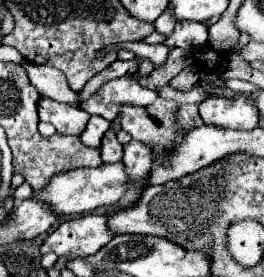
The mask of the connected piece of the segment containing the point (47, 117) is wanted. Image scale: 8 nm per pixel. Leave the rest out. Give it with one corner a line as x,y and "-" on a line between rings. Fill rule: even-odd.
42,98
38,104
40,122
50,122
60,134
74,134
80,136
88,124
90,114
82,112
82,108
60,104
50,98

